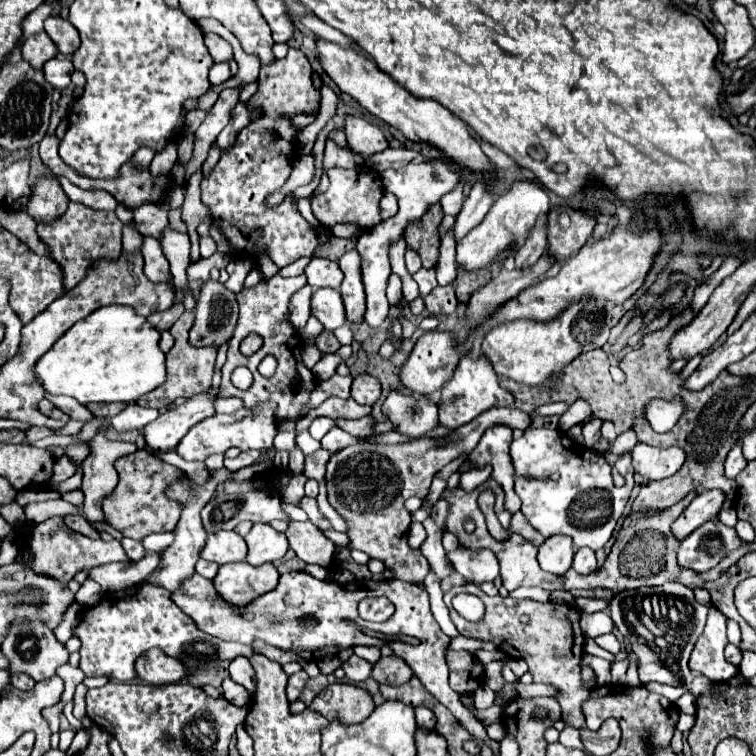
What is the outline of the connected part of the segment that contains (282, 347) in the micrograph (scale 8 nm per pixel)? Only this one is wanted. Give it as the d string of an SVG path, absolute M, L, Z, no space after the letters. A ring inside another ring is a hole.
M281 274L269 278L269 280L261 280L257 286L253 288L243 288L237 294L237 304L239 304L239 320L237 320L237 328L233 332L233 340L229 340L229 352L227 352L227 362L223 366L223 380L221 380L221 398L229 398L229 396L239 396L247 408L255 406L257 402L265 402L265 400L273 400L279 404L277 408L277 422L283 420L299 420L299 410L301 406L309 400L311 390L315 388L315 376L309 368L305 368L303 360L301 360L301 338L297 336L295 328L289 324L287 320L287 304L293 292L297 292L299 288L303 288L307 284L305 274L295 276L295 278L283 278ZM249 332L257 332L259 336L263 336L263 348L259 352L255 352L253 356L243 356L239 352L239 344L241 340L249 334ZM265 356L273 356L277 360L277 370L271 378L265 378L259 374L257 366ZM237 366L247 366L253 372L253 384L247 390L239 390L231 384L231 372Z

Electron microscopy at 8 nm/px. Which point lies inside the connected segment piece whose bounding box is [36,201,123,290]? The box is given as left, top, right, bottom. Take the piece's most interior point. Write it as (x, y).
(89, 234)

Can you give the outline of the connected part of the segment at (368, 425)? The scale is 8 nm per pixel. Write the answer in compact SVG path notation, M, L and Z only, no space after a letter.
M363 416L363 418L359 418L359 420L337 418L335 424L337 424L337 428L345 430L347 434L351 434L351 436L355 436L355 438L371 438L371 436L377 434L377 432L375 432L377 420L375 420L373 416Z

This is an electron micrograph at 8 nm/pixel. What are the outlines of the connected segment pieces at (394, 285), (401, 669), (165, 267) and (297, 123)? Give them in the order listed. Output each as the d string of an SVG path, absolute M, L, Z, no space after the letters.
M393 274L387 284L387 300L389 300L389 304L395 304L399 298L401 298L401 278L397 274Z
M381 656L379 662L373 666L373 678L379 684L389 684L389 686L401 686L413 676L411 668L405 664L403 658L399 656Z
M145 236L145 244L141 246L141 254L145 258L145 276L153 282L165 282L171 278L169 262L161 252L159 240Z
M315 108L315 112L311 112L311 114L295 114L295 116L291 118L291 124L293 124L295 130L303 130L303 128L307 128L309 124L315 122L317 114L319 114L319 108Z

